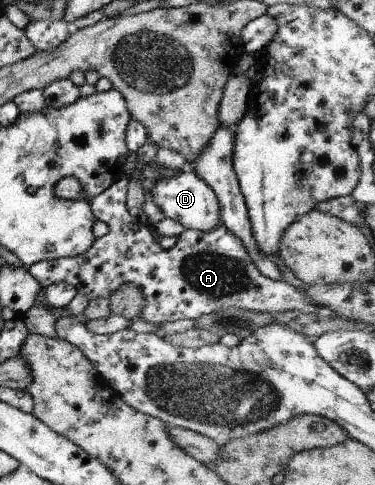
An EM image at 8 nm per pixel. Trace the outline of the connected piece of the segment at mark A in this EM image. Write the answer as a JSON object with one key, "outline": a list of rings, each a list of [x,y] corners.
{"outline":[[[126,174],[119,178],[112,186],[109,186],[102,194],[98,196],[87,198],[88,205],[91,206],[92,212],[97,220],[101,220],[106,222],[109,226],[109,232],[100,237],[95,239],[95,243],[88,249],[83,255],[77,257],[68,257],[68,258],[59,258],[59,259],[52,259],[49,261],[40,261],[36,264],[33,264],[31,267],[28,268],[30,274],[36,279],[39,280],[42,288],[50,286],[54,283],[65,282],[77,288],[78,292],[82,292],[86,294],[86,296],[90,300],[94,300],[94,298],[109,298],[111,294],[114,294],[117,289],[120,289],[124,285],[134,285],[138,290],[141,291],[142,296],[145,298],[145,307],[143,313],[141,314],[141,319],[145,320],[146,322],[153,322],[156,323],[166,323],[168,321],[177,321],[180,319],[190,319],[195,320],[199,316],[204,316],[214,312],[216,309],[221,308],[228,308],[228,307],[236,307],[241,309],[246,309],[249,311],[256,311],[261,313],[272,313],[272,314],[279,314],[285,313],[286,311],[300,311],[303,313],[316,314],[316,315],[323,315],[324,313],[329,313],[329,311],[323,311],[323,309],[319,308],[318,305],[315,305],[311,299],[309,299],[303,292],[304,290],[301,288],[295,288],[290,284],[286,283],[285,280],[282,281],[275,281],[267,276],[264,276],[259,270],[258,267],[254,264],[254,261],[250,258],[248,251],[244,248],[244,243],[234,234],[229,231],[221,220],[221,225],[215,230],[210,231],[209,233],[203,233],[194,229],[185,229],[184,232],[177,238],[176,245],[171,249],[163,249],[160,247],[159,240],[153,236],[150,227],[148,226],[149,221],[145,225],[141,225],[140,223],[136,222],[133,226],[131,223],[132,216],[128,213],[128,209],[126,209],[126,191],[128,188],[128,181]]]}

